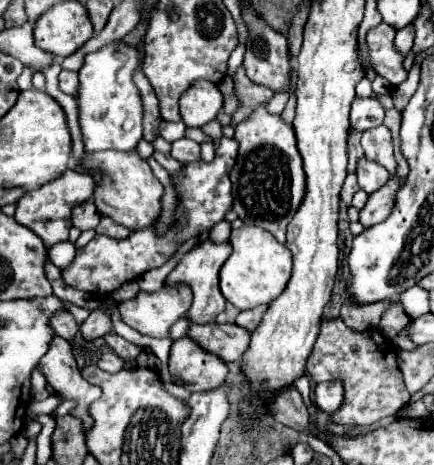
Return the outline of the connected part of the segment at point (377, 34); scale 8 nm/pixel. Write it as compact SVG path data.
M378 24L376 28L368 30L368 46L370 46L370 58L374 64L374 70L392 86L398 88L408 78L408 72L404 70L404 56L394 46L394 34L396 28L388 24Z

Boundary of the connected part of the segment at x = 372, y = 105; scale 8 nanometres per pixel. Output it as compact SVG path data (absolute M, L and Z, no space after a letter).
M370 96L370 98L354 98L352 102L352 112L350 112L350 130L354 132L364 132L372 126L380 126L384 118L384 108L380 102Z

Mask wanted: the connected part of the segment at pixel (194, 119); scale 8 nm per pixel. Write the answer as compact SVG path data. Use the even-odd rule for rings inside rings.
M208 80L194 82L180 98L180 116L186 128L202 128L216 118L222 108L222 94Z

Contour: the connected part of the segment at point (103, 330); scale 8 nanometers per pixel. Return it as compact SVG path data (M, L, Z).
M92 310L90 316L86 318L86 322L80 326L80 334L88 342L98 336L106 336L108 332L112 332L112 322L110 322L110 314L106 310Z

